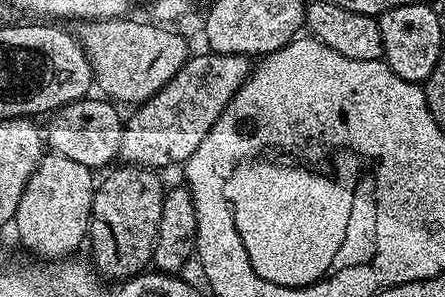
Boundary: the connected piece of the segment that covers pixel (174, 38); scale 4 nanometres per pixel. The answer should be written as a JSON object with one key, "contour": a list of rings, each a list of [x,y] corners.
{"contour":[[[132,18],[89,19],[81,22],[77,26],[80,28],[74,31],[80,40],[80,48],[88,55],[95,86],[101,87],[105,91],[101,92],[116,105],[139,105],[154,97],[154,93],[166,86],[190,58],[188,43],[176,29]]]}

